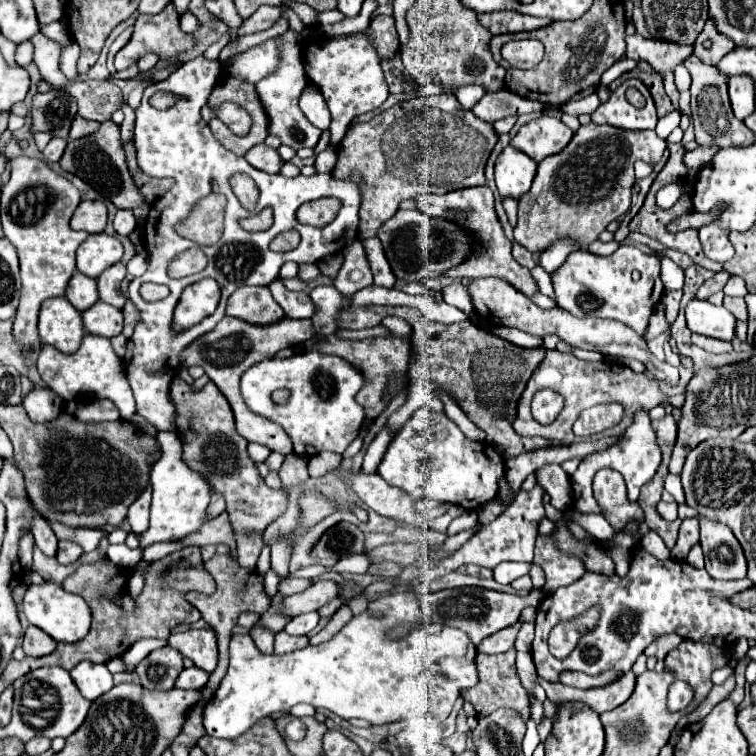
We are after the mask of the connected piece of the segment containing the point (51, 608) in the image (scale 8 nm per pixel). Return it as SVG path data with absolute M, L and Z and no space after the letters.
M55 583L29 585L29 589L25 593L25 599L23 599L23 605L25 605L25 615L27 615L29 623L43 629L55 641L75 643L75 641L83 639L89 633L91 611L89 611L85 599L79 597L79 595L67 593L63 587L59 587Z

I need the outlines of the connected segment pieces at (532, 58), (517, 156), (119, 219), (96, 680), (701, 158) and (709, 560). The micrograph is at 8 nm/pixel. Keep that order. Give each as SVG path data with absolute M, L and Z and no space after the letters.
M537 39L509 41L503 49L503 59L507 59L507 63L513 67L531 69L543 59L543 43Z
M507 145L495 163L495 181L501 197L523 197L531 189L535 173L537 163L529 155Z
M117 211L113 225L119 235L131 235L137 227L137 219L135 219L133 211Z
M81 661L73 671L71 679L81 691L81 695L89 701L95 701L105 691L113 687L113 675L105 665L97 665L91 661Z
M697 147L695 151L687 153L687 155L685 155L685 165L687 165L687 169L699 169L699 167L707 165L707 163L715 157L717 151L719 151L719 147Z
M701 517L701 547L705 553L705 569L715 579L743 579L747 573L747 563L743 557L743 549L729 527L709 521Z

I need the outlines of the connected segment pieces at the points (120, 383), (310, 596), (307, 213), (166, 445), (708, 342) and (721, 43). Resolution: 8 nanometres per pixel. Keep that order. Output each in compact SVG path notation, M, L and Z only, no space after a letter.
M87 333L81 341L81 347L73 355L65 355L51 345L43 345L37 359L37 369L45 385L65 401L75 401L79 393L91 393L95 397L105 397L113 401L123 419L131 419L135 415L135 399L125 379L123 361L115 355L107 337Z
M315 581L307 591L287 597L281 609L287 617L295 617L299 613L317 611L319 607L327 605L337 595L339 595L339 585L335 581Z
M323 197L323 199L303 203L297 209L297 221L313 225L313 227L323 227L323 225L327 225L327 223L331 223L335 219L341 205L343 203L339 199L335 199L335 197Z
M157 433L157 441L163 447L161 459L153 465L151 471L151 521L149 529L137 535L141 547L149 547L161 541L181 541L187 535L199 531L203 523L209 521L207 505L209 505L209 487L197 471L191 471L181 459L181 441L175 433Z
M693 335L693 343L709 353L729 353L731 351L731 343L727 341L717 341L713 337L703 337L703 335Z
M711 19L705 23L705 29L699 33L693 47L695 47L695 55L703 63L715 65L723 55L727 55L727 51L731 51L735 47L735 43L731 43L731 39L727 39L725 35L719 35L719 31L715 31L715 23Z

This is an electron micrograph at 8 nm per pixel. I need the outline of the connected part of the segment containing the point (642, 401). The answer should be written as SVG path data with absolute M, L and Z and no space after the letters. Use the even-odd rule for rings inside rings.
M557 349L547 351L545 359L541 361L541 365L533 371L521 399L519 399L519 407L517 407L517 419L513 421L513 429L517 435L523 437L543 437L543 439L553 439L553 441L561 441L561 443L573 443L577 441L577 437L573 435L571 427L577 419L577 415L583 409L589 409L593 405L605 405L605 403L619 403L623 405L625 413L623 419L614 428L608 429L600 434L600 439L611 436L619 436L631 425L633 421L633 413L637 409L653 409L657 407L661 401L668 400L672 406L681 407L685 402L683 394L677 394L668 398L661 393L659 383L655 379L649 379L645 373L635 373L633 369L615 363L615 361L581 361L577 357L573 357L571 353L561 353ZM541 389L555 389L557 393L563 395L565 399L565 407L559 413L559 419L555 419L555 423L543 425L543 423L535 423L531 409L529 409L529 399L533 399L533 395Z

